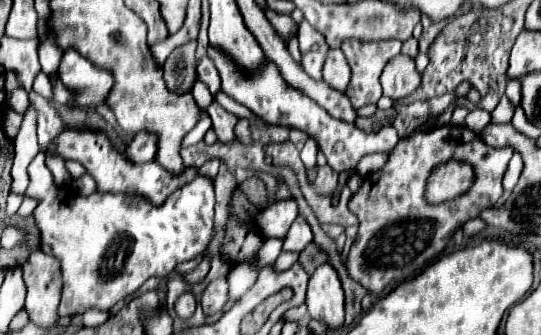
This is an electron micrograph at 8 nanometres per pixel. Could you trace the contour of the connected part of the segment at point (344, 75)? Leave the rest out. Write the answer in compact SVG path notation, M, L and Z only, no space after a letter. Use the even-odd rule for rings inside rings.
M330 49L322 67L322 79L336 91L344 91L350 81L350 67L340 49Z

